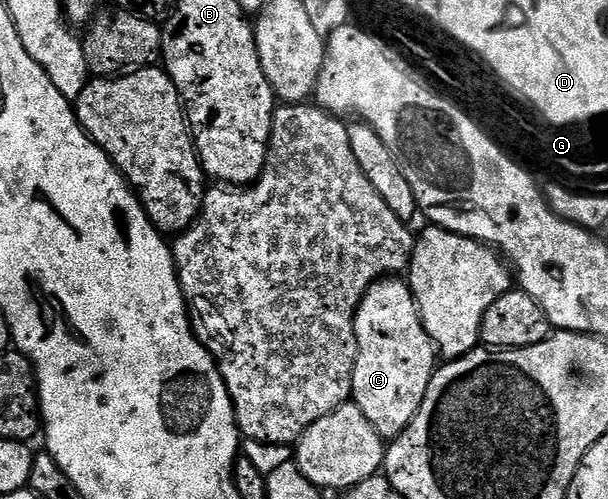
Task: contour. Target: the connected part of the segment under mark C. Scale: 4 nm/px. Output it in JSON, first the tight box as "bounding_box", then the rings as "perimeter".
{"bounding_box":[351,276,438,440],"perimeter":[[[389,276],[374,282],[356,309],[354,332],[356,333],[356,363],[351,401],[355,402],[358,408],[362,408],[362,416],[366,416],[370,424],[374,424],[381,438],[391,440],[408,427],[410,420],[414,420],[426,396],[426,388],[438,369],[436,348],[432,345],[426,328],[420,323],[418,304],[407,281]]]}

